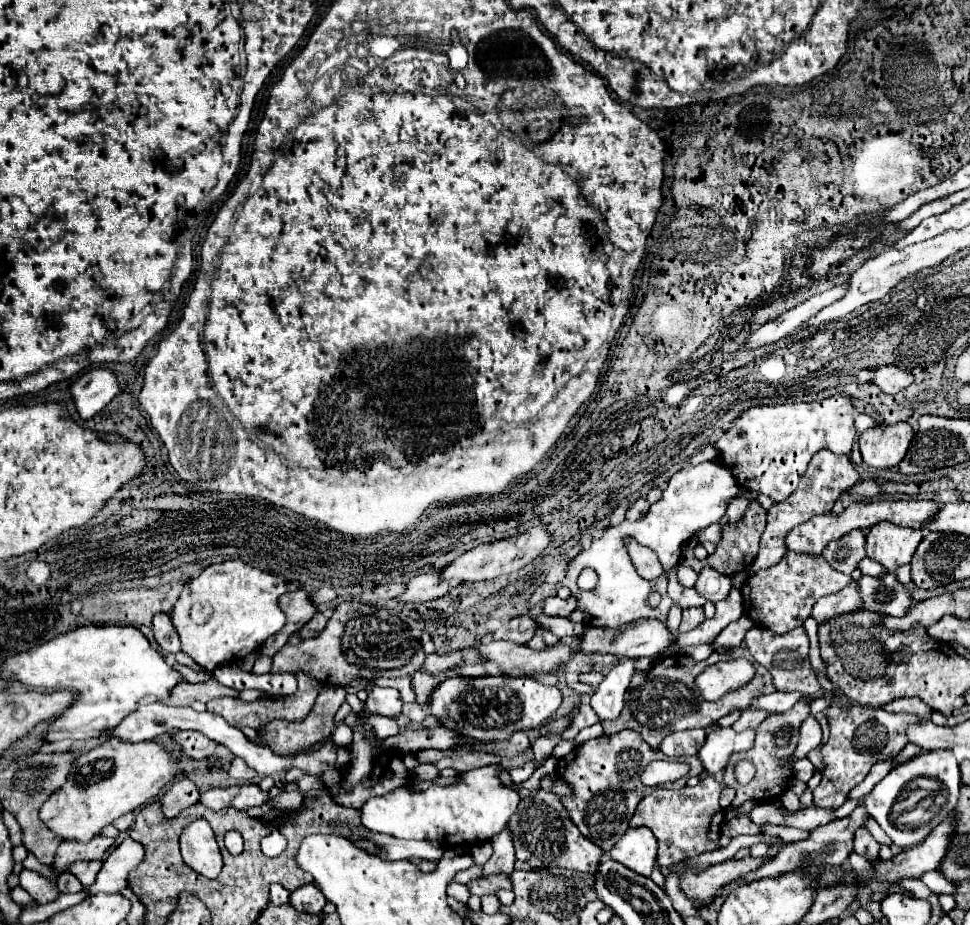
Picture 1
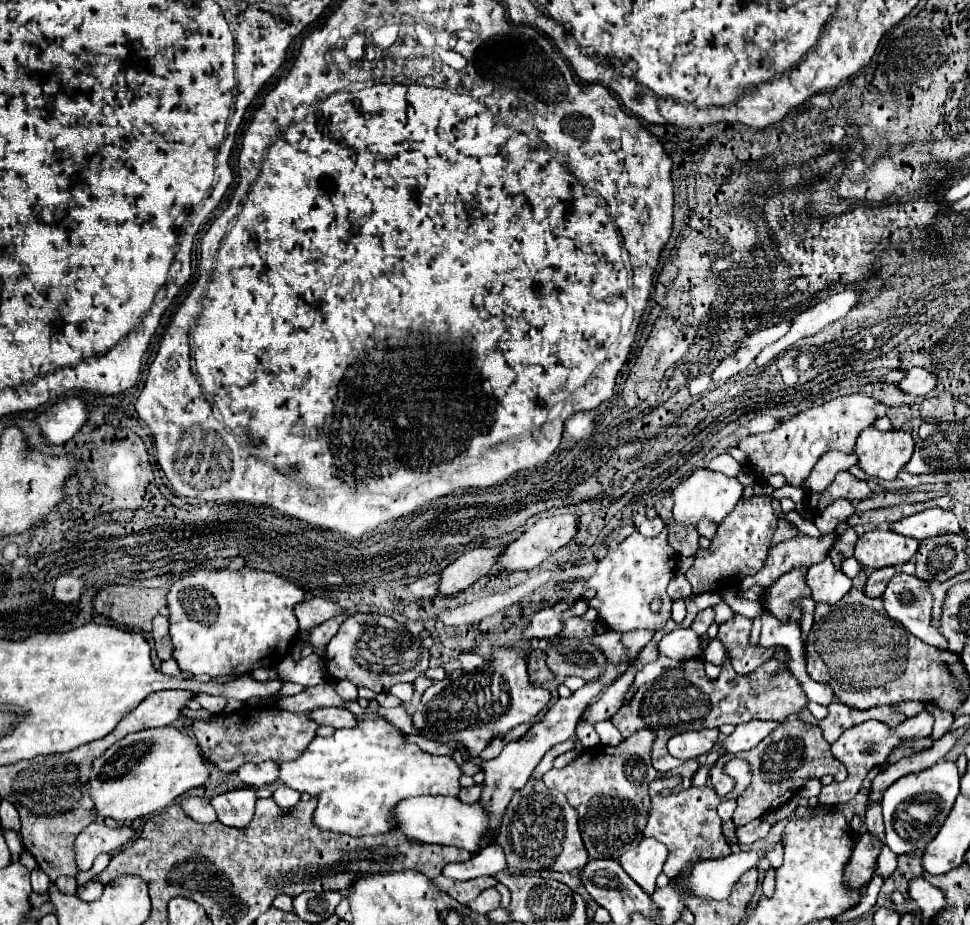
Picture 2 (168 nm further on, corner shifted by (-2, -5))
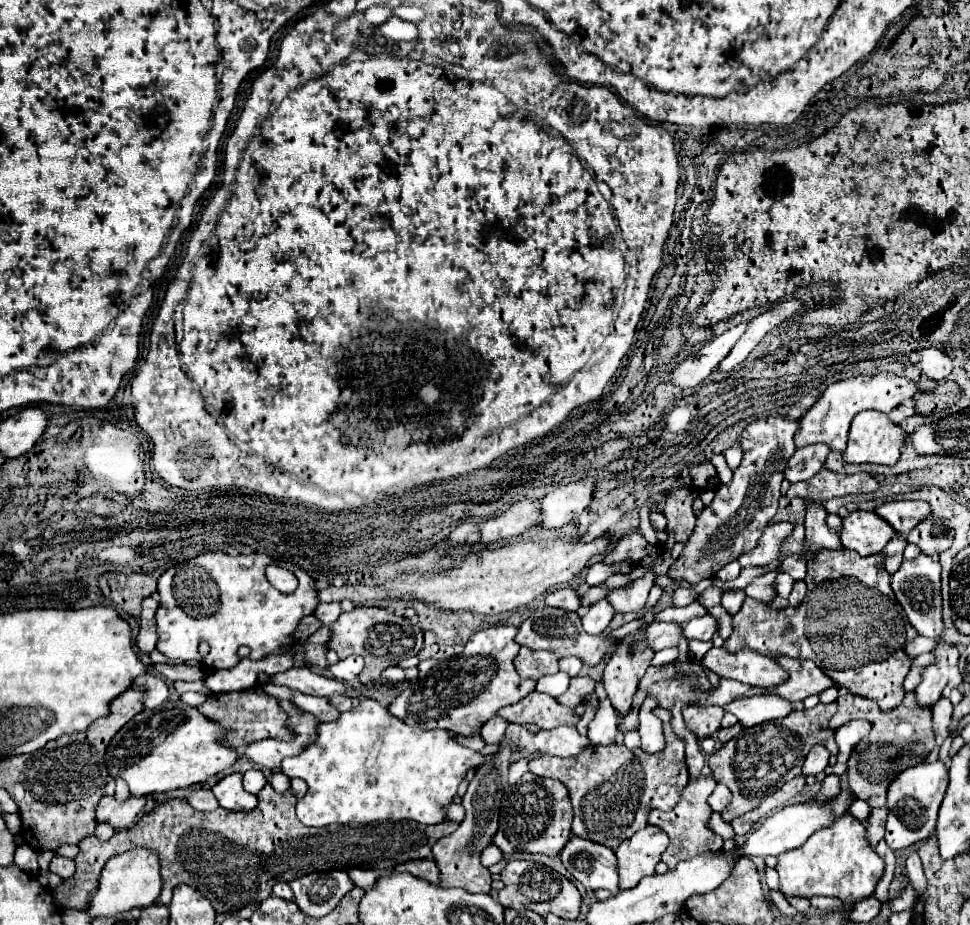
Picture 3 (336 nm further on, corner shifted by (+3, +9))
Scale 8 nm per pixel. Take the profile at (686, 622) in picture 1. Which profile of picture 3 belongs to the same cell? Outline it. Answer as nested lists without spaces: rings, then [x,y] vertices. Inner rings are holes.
[[[708,587],[702,595],[700,595],[700,605],[702,607],[706,607],[706,609],[710,609],[710,607],[714,607],[714,605],[720,605],[720,597],[722,597],[722,589],[720,587]]]

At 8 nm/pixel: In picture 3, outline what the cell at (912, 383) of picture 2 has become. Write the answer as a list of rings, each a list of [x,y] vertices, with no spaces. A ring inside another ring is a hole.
[[[922,349],[918,369],[930,379],[942,381],[952,373],[952,359],[940,349]]]

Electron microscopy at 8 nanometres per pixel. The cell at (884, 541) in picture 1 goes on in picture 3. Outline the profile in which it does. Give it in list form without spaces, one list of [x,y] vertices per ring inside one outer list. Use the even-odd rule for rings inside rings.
[[[852,511],[844,517],[840,531],[842,547],[856,551],[862,557],[880,553],[892,537],[896,537],[894,529],[874,511]]]

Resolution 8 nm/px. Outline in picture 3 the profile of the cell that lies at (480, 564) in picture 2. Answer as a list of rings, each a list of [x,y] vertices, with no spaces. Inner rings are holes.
[[[526,497],[518,503],[514,503],[500,517],[492,517],[488,521],[482,521],[480,523],[480,531],[482,531],[480,543],[496,545],[496,543],[508,541],[510,537],[518,537],[528,527],[532,527],[538,517],[540,517],[540,503],[536,499]]]

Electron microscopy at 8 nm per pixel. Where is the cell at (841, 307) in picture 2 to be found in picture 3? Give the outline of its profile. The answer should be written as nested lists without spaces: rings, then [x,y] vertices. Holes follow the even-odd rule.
[[[790,299],[790,301],[780,301],[780,303],[776,303],[776,305],[770,307],[768,311],[760,313],[758,317],[754,317],[754,319],[748,323],[746,333],[738,339],[738,343],[732,347],[732,351],[720,361],[718,371],[732,371],[734,367],[738,367],[738,365],[748,357],[748,353],[760,343],[760,339],[764,339],[764,335],[772,331],[772,327],[780,325],[780,323],[786,321],[790,315],[796,315],[796,313],[800,313],[800,311],[802,311],[802,303],[796,301],[796,299]]]

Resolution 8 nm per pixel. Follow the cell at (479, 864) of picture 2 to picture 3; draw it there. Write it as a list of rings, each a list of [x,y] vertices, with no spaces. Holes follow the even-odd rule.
[[[488,845],[488,847],[482,851],[482,865],[484,865],[484,867],[496,865],[500,859],[502,859],[502,855],[500,855],[500,851],[496,849],[496,845]]]

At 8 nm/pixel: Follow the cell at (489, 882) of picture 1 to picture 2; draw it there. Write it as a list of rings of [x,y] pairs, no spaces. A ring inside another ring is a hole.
[[[439,875],[433,881],[437,883],[437,887],[441,887],[441,891],[449,893],[461,905],[473,901],[479,895],[479,891],[495,887],[495,883],[497,883],[493,877],[477,877],[477,879],[469,879],[469,881],[453,881],[453,879],[447,879],[443,875]]]

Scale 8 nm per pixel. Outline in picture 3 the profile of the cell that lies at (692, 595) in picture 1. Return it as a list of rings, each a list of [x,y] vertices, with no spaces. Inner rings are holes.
[[[730,589],[730,591],[724,591],[724,595],[722,595],[722,607],[724,607],[730,615],[734,615],[734,613],[740,611],[744,599],[746,599],[744,589]]]

